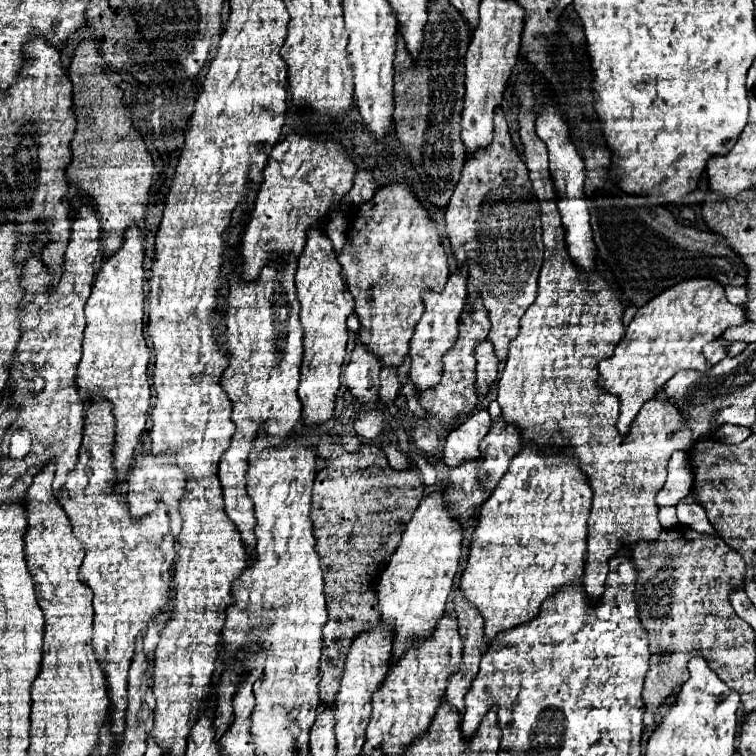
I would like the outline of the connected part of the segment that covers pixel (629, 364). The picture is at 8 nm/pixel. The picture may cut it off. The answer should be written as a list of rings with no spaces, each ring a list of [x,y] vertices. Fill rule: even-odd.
[[[706,277],[682,279],[640,307],[614,355],[602,359],[598,367],[602,387],[620,397],[620,433],[628,433],[644,401],[654,397],[678,369],[710,369],[702,355],[704,343],[718,339],[728,327],[744,325],[746,321],[746,311],[726,299],[724,287],[718,281]]]

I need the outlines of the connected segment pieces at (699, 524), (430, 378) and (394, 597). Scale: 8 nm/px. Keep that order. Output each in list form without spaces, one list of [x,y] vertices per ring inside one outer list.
[[[680,501],[676,505],[678,509],[678,519],[682,525],[688,525],[690,529],[694,531],[714,531],[712,523],[708,521],[706,517],[706,511],[702,505],[698,503],[686,503],[686,501]]]
[[[458,267],[446,281],[442,291],[424,289],[422,301],[426,307],[426,313],[418,321],[414,329],[414,337],[410,339],[410,357],[412,357],[412,369],[410,379],[418,391],[424,391],[428,387],[434,387],[442,375],[442,355],[454,345],[458,337],[458,317],[462,313],[464,301],[466,301],[466,267]]]
[[[430,493],[430,497],[420,501],[420,507],[406,523],[400,545],[376,583],[382,621],[390,621],[396,631],[394,653],[402,653],[402,641],[406,641],[406,637],[426,637],[426,633],[434,629],[434,621],[442,617],[446,599],[454,587],[460,559],[462,535],[458,533],[454,517],[446,511],[442,493]]]

